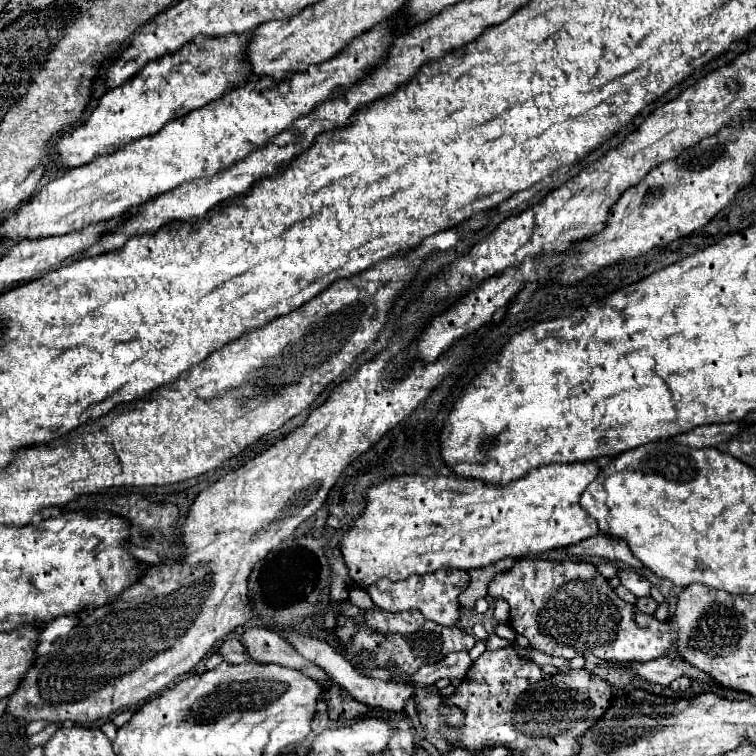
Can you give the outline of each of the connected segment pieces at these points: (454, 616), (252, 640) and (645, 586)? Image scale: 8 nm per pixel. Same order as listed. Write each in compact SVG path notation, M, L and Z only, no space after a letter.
M441 568L425 576L409 576L407 580L391 582L391 580L377 580L371 584L367 594L375 602L375 606L389 610L389 612L403 612L403 610L419 610L427 620L433 620L441 626L455 626L461 618L461 604L459 594L469 586L469 572L455 570L455 568Z
M251 628L243 634L241 642L247 646L247 652L255 662L263 662L263 664L275 662L275 664L281 664L281 666L297 668L297 670L305 672L305 676L309 676L317 682L327 680L325 678L327 674L321 668L317 668L317 664L313 664L307 658L303 658L301 654L297 654L297 650L273 630Z
M621 570L619 580L621 580L621 584L623 584L629 592L633 592L637 598L649 596L651 582L649 582L647 578L643 578L641 574L637 574L637 572L633 572L633 570Z

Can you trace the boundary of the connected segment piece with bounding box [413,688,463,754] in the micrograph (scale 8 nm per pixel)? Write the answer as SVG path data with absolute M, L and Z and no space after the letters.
M417 688L413 696L417 700L417 718L425 726L427 740L433 742L433 746L441 754L447 754L453 746L445 744L445 740L437 740L437 728L441 726L441 722L449 722L451 726L461 726L463 712L457 712L457 708L443 706L443 698L439 696L437 688Z

